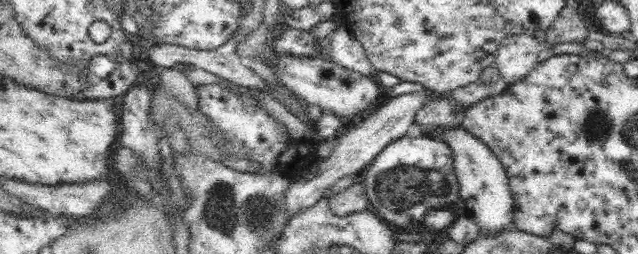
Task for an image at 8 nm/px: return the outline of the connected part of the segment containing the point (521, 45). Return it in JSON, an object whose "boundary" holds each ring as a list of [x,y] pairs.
{"boundary":[[[528,33],[505,37],[496,50],[494,62],[494,65],[501,75],[501,79],[505,81],[508,86],[521,82],[538,64],[536,58],[541,48],[542,45],[536,41],[533,35],[529,35]]]}

